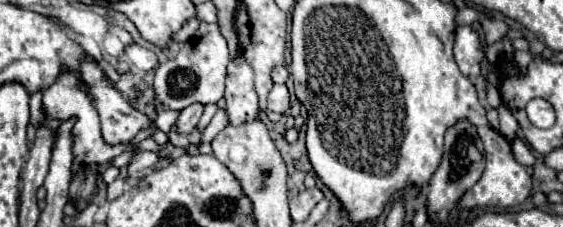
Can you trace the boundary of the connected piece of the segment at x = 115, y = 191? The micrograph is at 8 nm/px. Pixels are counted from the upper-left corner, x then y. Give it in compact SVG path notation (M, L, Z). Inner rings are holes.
M127 166L120 168L120 174L115 181L107 185L107 199L112 201L120 197L128 188L126 178Z

